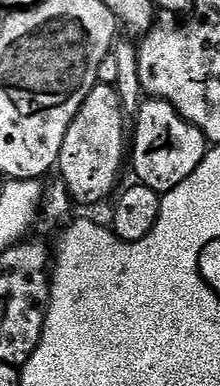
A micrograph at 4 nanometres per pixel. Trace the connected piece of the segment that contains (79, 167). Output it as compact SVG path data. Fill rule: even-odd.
M98 84L92 89L90 96L86 96L82 108L74 116L62 140L58 163L59 181L68 189L68 196L73 203L100 202L103 198L113 197L117 189L116 181L120 178L120 169L123 166L125 169L126 151L130 146L126 130L124 134L124 121L126 115L115 86Z

